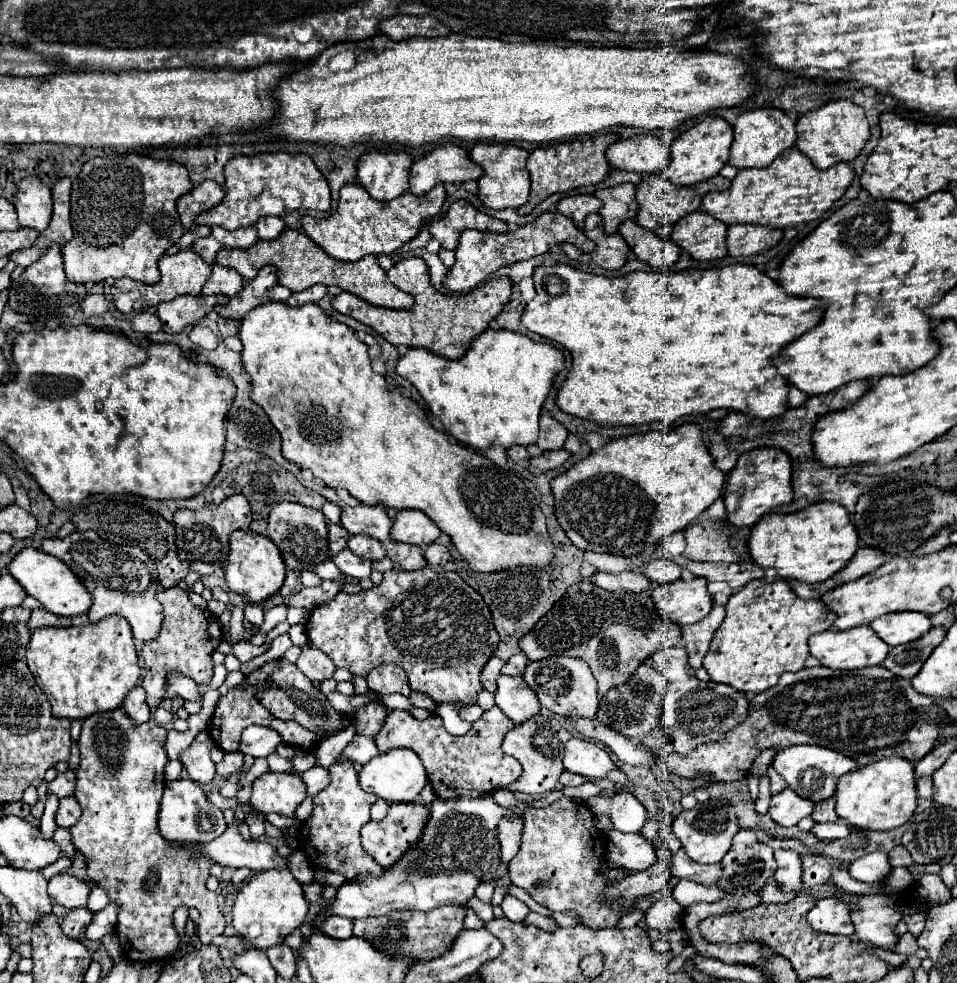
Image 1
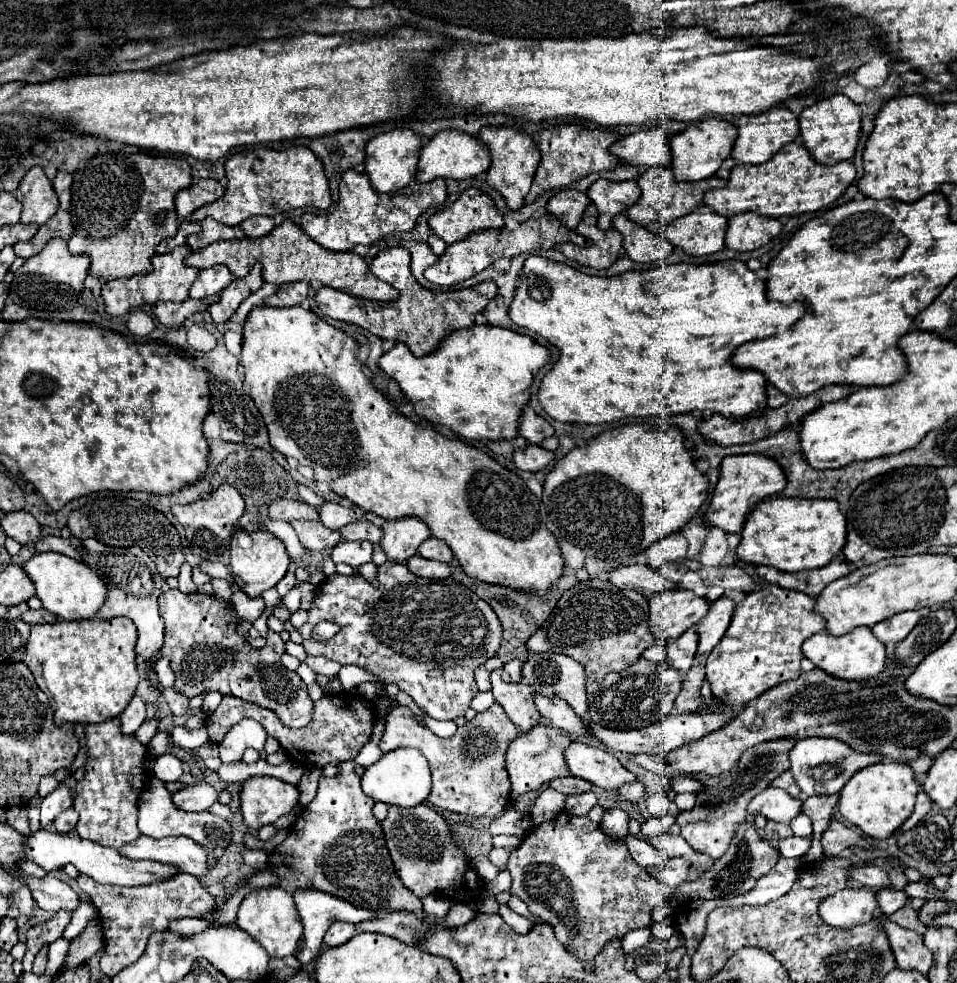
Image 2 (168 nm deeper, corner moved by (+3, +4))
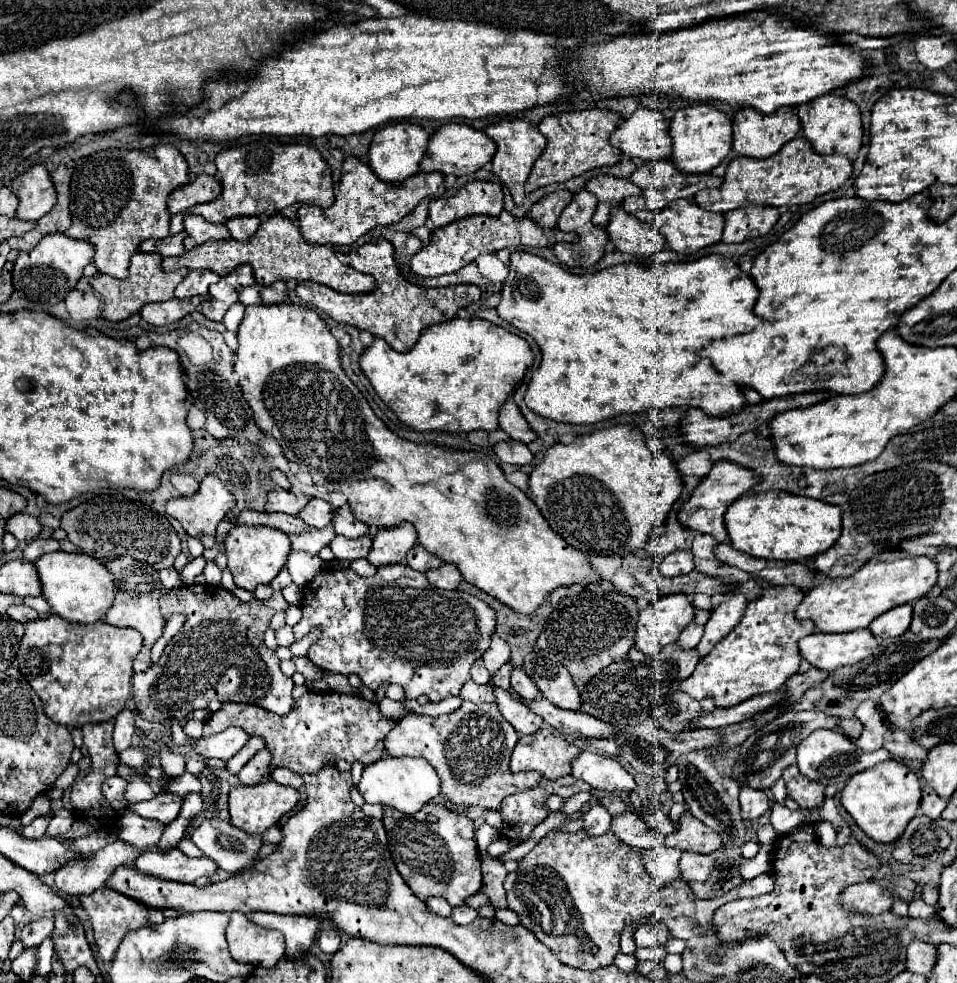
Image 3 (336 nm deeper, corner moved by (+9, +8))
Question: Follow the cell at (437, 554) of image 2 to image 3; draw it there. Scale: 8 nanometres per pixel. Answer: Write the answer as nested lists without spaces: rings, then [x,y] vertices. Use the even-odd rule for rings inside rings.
[[[415,545],[409,553],[407,553],[407,565],[415,571],[429,571],[429,569],[439,569],[443,565],[443,561],[431,553],[427,553],[421,545]]]

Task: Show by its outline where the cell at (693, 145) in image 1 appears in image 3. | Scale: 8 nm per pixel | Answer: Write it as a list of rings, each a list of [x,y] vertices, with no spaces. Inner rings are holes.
[[[689,105],[679,109],[669,125],[669,135],[673,139],[673,157],[671,161],[679,167],[683,173],[711,173],[723,159],[729,157],[731,147],[733,147],[733,129],[731,129],[731,119],[707,105]]]

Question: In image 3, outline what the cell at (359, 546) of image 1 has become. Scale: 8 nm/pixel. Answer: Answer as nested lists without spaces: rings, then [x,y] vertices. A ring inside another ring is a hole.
[[[343,505],[335,511],[335,517],[333,517],[333,525],[335,525],[335,533],[337,535],[343,535],[343,537],[361,537],[361,535],[367,535],[369,527],[361,521],[357,521],[349,509],[349,505]]]

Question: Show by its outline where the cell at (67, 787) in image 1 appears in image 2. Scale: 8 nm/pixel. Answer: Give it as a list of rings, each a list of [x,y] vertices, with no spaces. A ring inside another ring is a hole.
[[[61,781],[47,797],[41,799],[41,825],[49,825],[61,811],[69,809],[73,805],[71,789],[65,781]]]

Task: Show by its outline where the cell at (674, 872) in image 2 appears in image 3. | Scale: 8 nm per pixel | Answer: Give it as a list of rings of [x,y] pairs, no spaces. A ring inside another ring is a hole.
[[[683,853],[681,869],[685,881],[707,881],[715,869],[715,857],[699,853]]]

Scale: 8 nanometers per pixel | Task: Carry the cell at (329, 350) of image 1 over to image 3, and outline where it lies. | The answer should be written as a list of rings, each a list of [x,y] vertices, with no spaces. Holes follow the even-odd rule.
[[[281,303],[281,305],[255,305],[255,307],[247,307],[245,309],[245,317],[239,325],[237,331],[237,339],[239,339],[239,349],[237,349],[237,357],[235,357],[235,373],[239,375],[239,385],[243,391],[243,397],[247,399],[255,423],[261,431],[271,433],[283,447],[283,453],[289,461],[297,461],[301,465],[303,471],[315,475],[315,485],[323,485],[327,491],[339,491],[347,497],[351,511],[355,515],[355,519],[367,523],[367,525],[375,525],[381,529],[389,529],[389,527],[397,527],[401,523],[411,523],[417,529],[419,535],[419,543],[433,555],[441,557],[445,563],[453,563],[459,567],[463,579],[471,585],[475,585],[477,589],[485,591],[487,595],[495,597],[497,601],[509,605],[511,609],[515,609],[517,613],[529,615],[533,613],[551,591],[559,589],[559,587],[569,587],[569,585],[597,585],[601,583],[601,577],[591,569],[589,557],[583,551],[573,549],[571,545],[567,545],[545,521],[545,517],[539,513],[539,509],[533,505],[533,501],[519,491],[515,485],[511,485],[505,479],[505,473],[499,469],[499,465],[487,457],[485,453],[477,453],[477,451],[453,451],[447,447],[435,447],[435,445],[417,445],[411,441],[405,441],[401,437],[397,437],[393,431],[389,431],[383,421],[371,411],[369,403],[363,399],[363,395],[359,393],[359,389],[349,381],[349,377],[345,375],[345,371],[341,369],[341,361],[339,361],[339,343],[335,341],[335,337],[331,335],[331,331],[327,329],[327,325],[323,323],[323,319],[309,307],[301,307],[301,305],[289,305],[289,303]],[[291,421],[291,427],[287,427],[285,423]],[[319,427],[319,431],[315,431]],[[317,433],[317,437],[315,437]],[[321,433],[321,439],[319,439]]]

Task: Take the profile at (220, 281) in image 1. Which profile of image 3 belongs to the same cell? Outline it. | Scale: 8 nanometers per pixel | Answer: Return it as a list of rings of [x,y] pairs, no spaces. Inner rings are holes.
[[[189,271],[189,275],[181,281],[181,285],[177,285],[175,289],[175,297],[177,299],[187,299],[193,295],[205,295],[209,285],[217,283],[219,275],[211,273],[211,271]]]

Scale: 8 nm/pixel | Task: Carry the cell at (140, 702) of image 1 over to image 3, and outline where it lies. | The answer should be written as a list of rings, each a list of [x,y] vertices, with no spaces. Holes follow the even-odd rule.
[[[123,709],[117,717],[115,717],[115,731],[113,731],[113,743],[117,753],[125,751],[131,747],[135,735],[135,719],[133,719],[133,711]]]

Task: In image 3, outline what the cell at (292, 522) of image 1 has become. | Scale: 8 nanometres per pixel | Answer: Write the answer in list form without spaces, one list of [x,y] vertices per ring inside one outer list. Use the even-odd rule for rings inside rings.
[[[273,489],[267,495],[265,511],[267,513],[289,513],[289,515],[297,515],[307,505],[307,501],[309,499],[305,495],[295,495],[295,493],[285,491],[285,489]]]

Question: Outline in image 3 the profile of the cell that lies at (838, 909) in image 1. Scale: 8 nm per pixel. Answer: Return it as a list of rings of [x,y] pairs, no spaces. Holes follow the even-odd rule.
[[[863,881],[847,887],[841,901],[847,909],[855,909],[863,915],[879,915],[891,909],[893,895],[875,881]]]

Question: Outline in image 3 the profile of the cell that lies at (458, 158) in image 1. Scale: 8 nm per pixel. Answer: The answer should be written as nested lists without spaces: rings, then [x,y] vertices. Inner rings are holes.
[[[445,123],[429,139],[427,153],[421,161],[421,171],[423,173],[441,171],[443,175],[457,175],[457,177],[469,175],[469,173],[475,173],[477,169],[481,169],[485,163],[489,163],[493,159],[495,151],[497,151],[497,145],[487,133],[477,131],[465,123]]]

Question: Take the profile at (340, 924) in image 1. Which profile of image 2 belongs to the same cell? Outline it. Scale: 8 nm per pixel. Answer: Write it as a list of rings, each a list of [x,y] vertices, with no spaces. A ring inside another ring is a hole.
[[[335,921],[327,933],[325,933],[325,945],[329,947],[337,947],[345,941],[349,941],[355,935],[355,925],[353,923],[345,923],[345,921]]]

